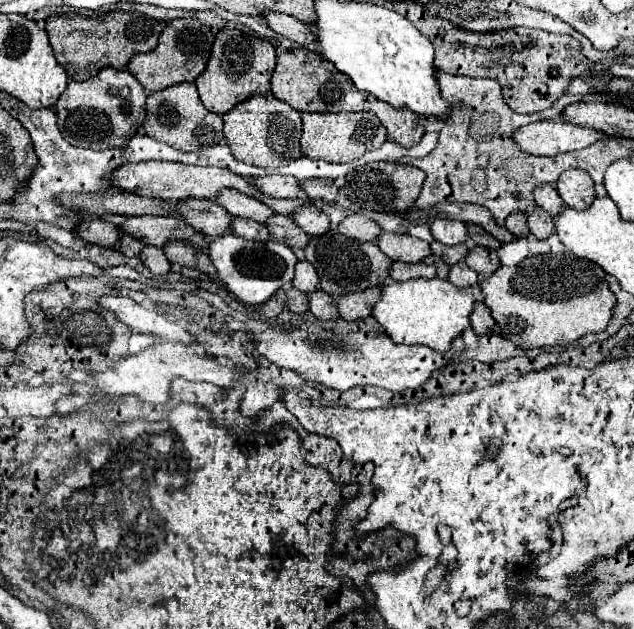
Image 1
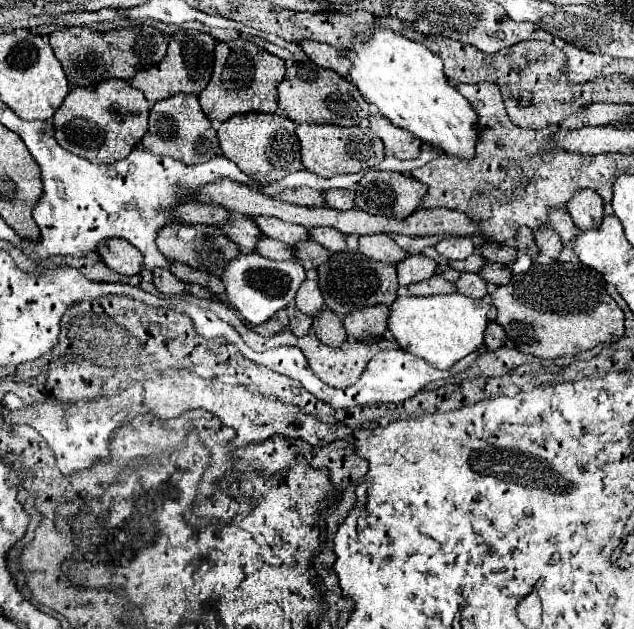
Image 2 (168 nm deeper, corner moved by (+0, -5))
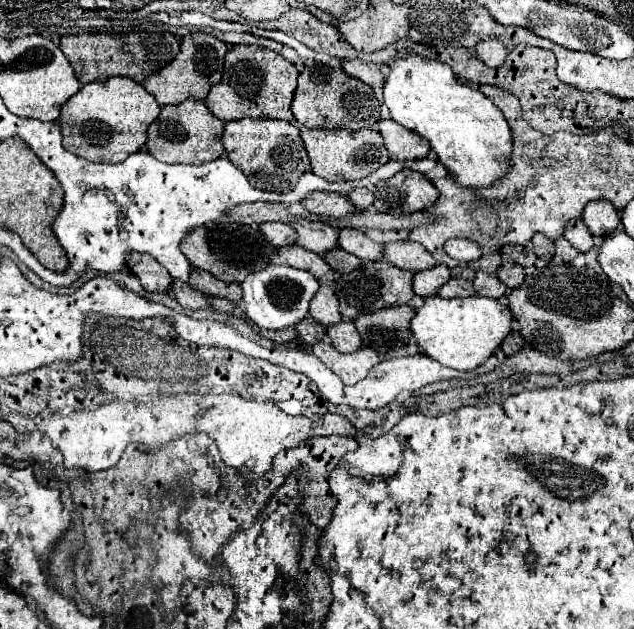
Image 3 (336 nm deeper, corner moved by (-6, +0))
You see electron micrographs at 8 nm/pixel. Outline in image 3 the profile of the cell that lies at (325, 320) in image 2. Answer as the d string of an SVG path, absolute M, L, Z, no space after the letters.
M341 321L333 327L329 327L327 337L339 353L353 353L361 347L361 337L351 321Z

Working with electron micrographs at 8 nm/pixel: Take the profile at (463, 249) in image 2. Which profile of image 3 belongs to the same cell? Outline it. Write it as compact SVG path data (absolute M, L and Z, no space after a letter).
M449 239L445 243L445 251L449 257L453 257L457 261L465 261L465 263L481 257L479 243L473 243L471 239Z

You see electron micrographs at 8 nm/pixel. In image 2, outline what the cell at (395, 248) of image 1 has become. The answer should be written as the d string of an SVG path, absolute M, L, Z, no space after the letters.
M409 254L405 260L395 264L397 274L399 274L399 284L409 286L413 282L427 280L435 274L435 260L423 256L423 254Z

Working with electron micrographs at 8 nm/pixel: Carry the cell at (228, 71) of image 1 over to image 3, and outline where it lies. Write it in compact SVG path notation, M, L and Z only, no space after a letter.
M235 45L227 51L223 77L211 87L205 105L215 117L265 117L293 121L291 101L297 89L297 75L297 69L271 49L261 49L257 45Z

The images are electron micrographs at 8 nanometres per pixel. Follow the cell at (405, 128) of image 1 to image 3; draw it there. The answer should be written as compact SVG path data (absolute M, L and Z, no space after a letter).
M381 121L379 133L385 139L385 147L391 155L391 159L407 161L407 159L425 159L429 153L429 143L421 139L415 131L409 131L401 127L395 121Z

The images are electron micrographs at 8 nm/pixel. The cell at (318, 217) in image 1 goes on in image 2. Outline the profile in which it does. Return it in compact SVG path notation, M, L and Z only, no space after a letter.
M309 228L309 230L311 230L311 238L331 252L341 252L347 248L345 236L339 230L333 228Z

